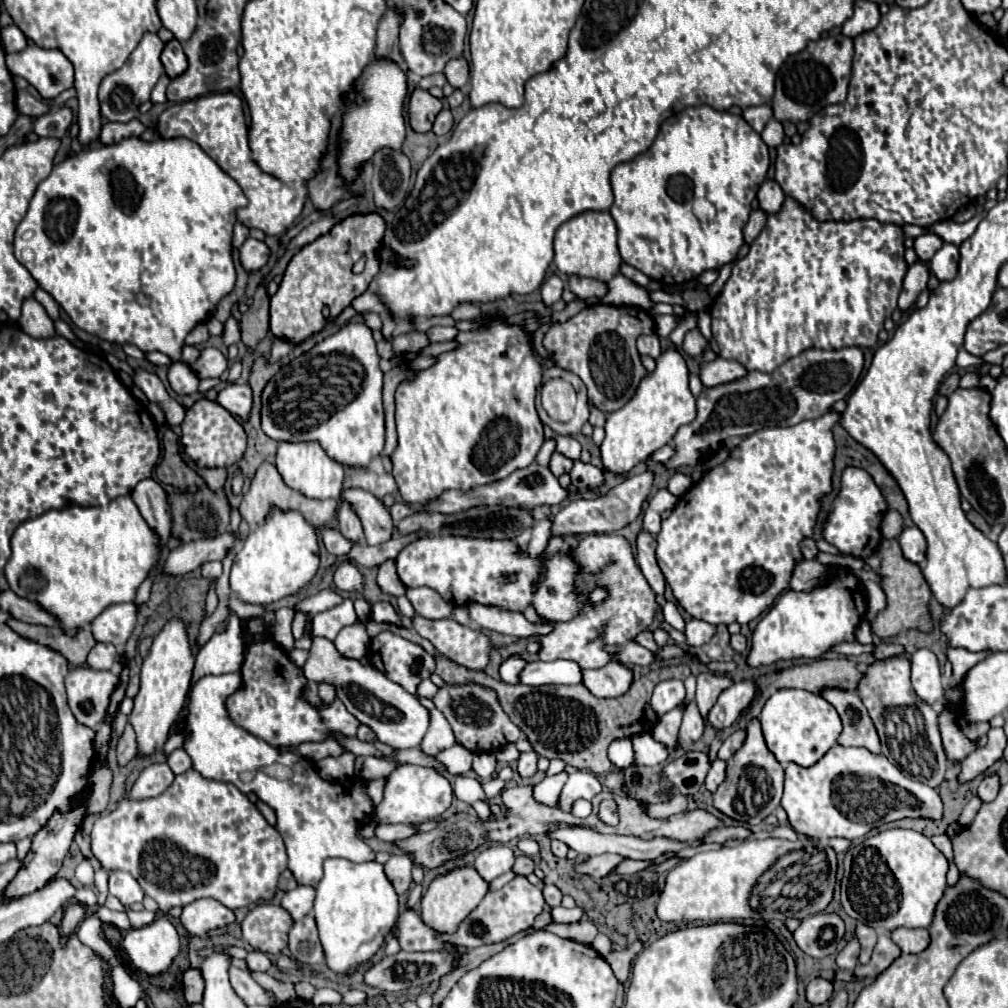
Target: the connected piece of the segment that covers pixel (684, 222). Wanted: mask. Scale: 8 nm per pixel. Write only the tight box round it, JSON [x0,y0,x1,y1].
[609,105,767,287]

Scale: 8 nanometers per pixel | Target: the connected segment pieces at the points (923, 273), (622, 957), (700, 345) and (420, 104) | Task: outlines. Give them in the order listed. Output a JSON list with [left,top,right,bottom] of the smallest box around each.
[[899,263,929,311],[605,941,643,983],[683,329,707,357],[409,89,443,133]]

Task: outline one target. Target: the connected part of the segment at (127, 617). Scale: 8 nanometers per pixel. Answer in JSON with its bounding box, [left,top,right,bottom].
[91,603,137,647]

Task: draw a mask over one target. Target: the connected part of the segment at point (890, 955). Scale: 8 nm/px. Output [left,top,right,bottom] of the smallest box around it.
[853,935,901,979]

